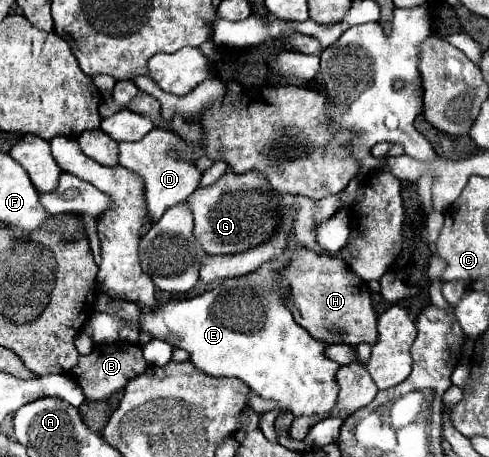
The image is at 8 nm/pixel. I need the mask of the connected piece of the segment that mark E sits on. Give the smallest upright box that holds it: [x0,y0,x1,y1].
[139,259,341,419]

